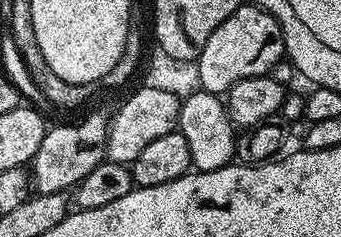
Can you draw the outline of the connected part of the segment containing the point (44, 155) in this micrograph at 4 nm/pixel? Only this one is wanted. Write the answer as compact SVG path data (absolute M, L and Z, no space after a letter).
M90 113L83 121L74 121L71 125L51 124L46 130L44 140L40 142L40 151L36 151L28 166L32 185L40 193L66 193L73 190L101 161L106 160L107 114Z

